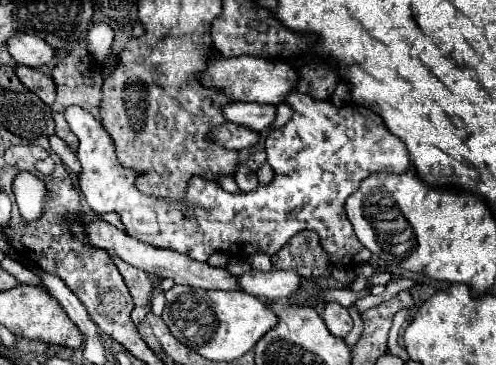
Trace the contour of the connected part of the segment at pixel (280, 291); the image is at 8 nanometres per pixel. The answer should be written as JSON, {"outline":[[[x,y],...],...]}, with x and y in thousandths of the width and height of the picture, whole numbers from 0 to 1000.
{"outline":[[[498,742],[482,759],[482,781],[494,803],[514,808],[522,819],[538,825],[558,825],[558,819],[579,819],[603,797],[603,775],[611,764],[595,742]]]}

